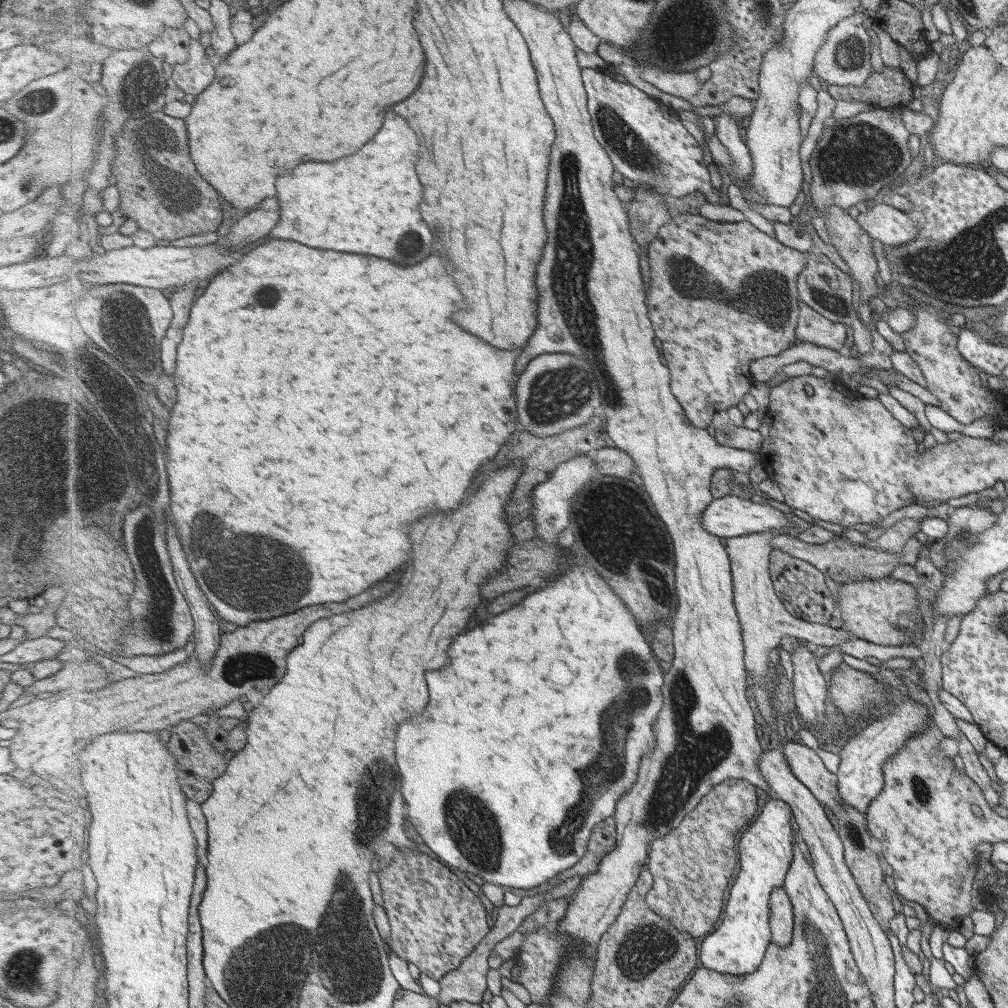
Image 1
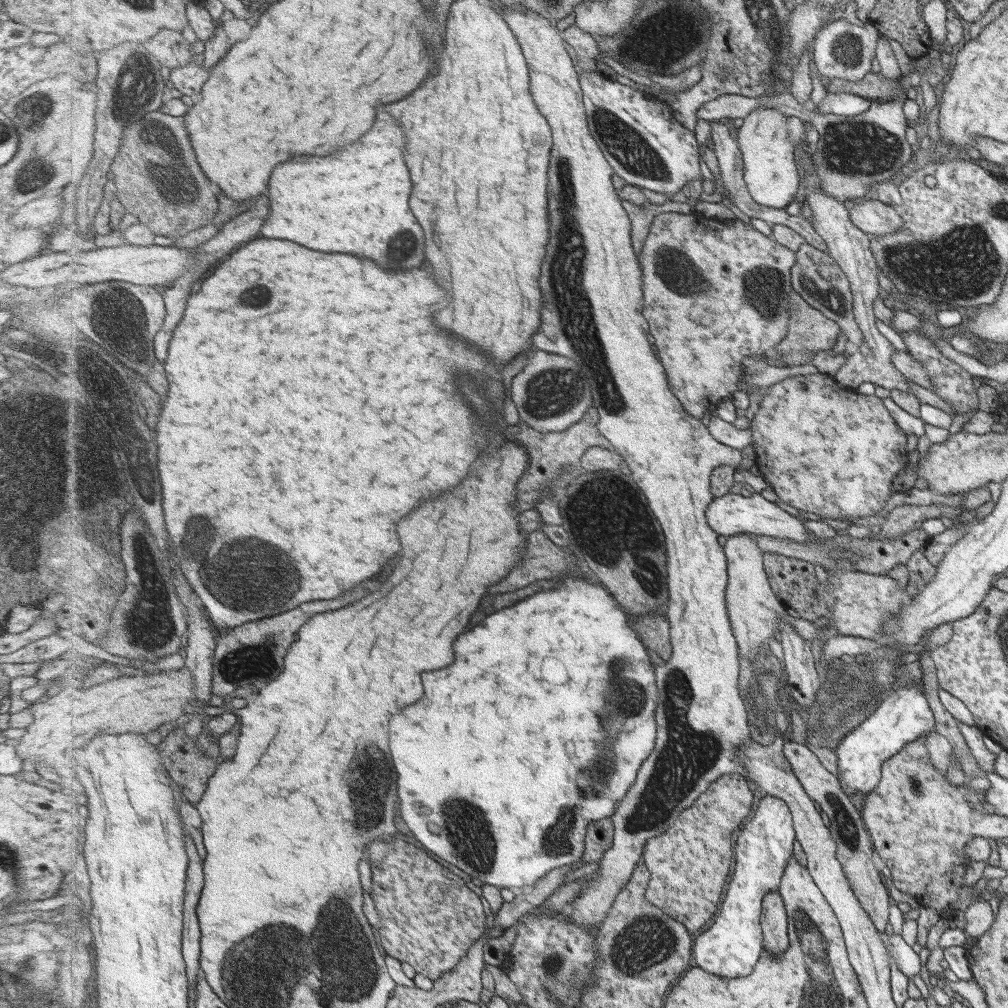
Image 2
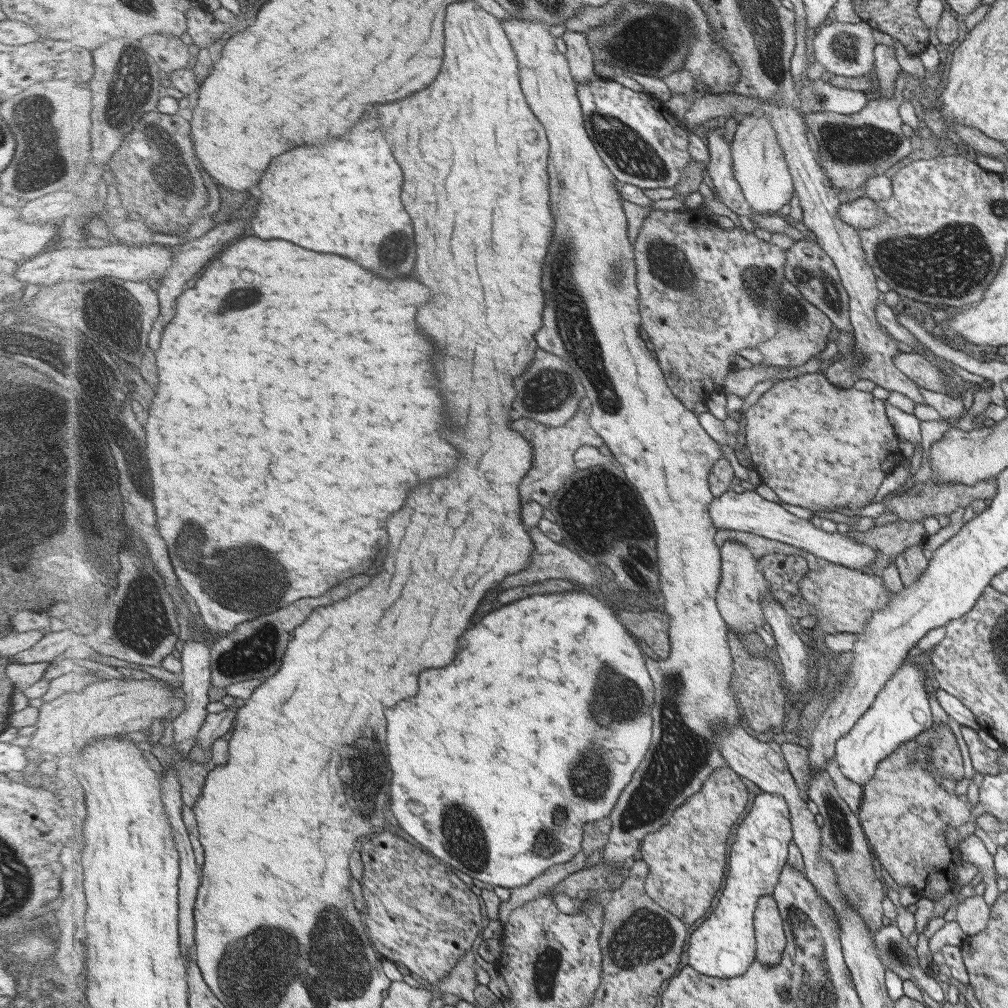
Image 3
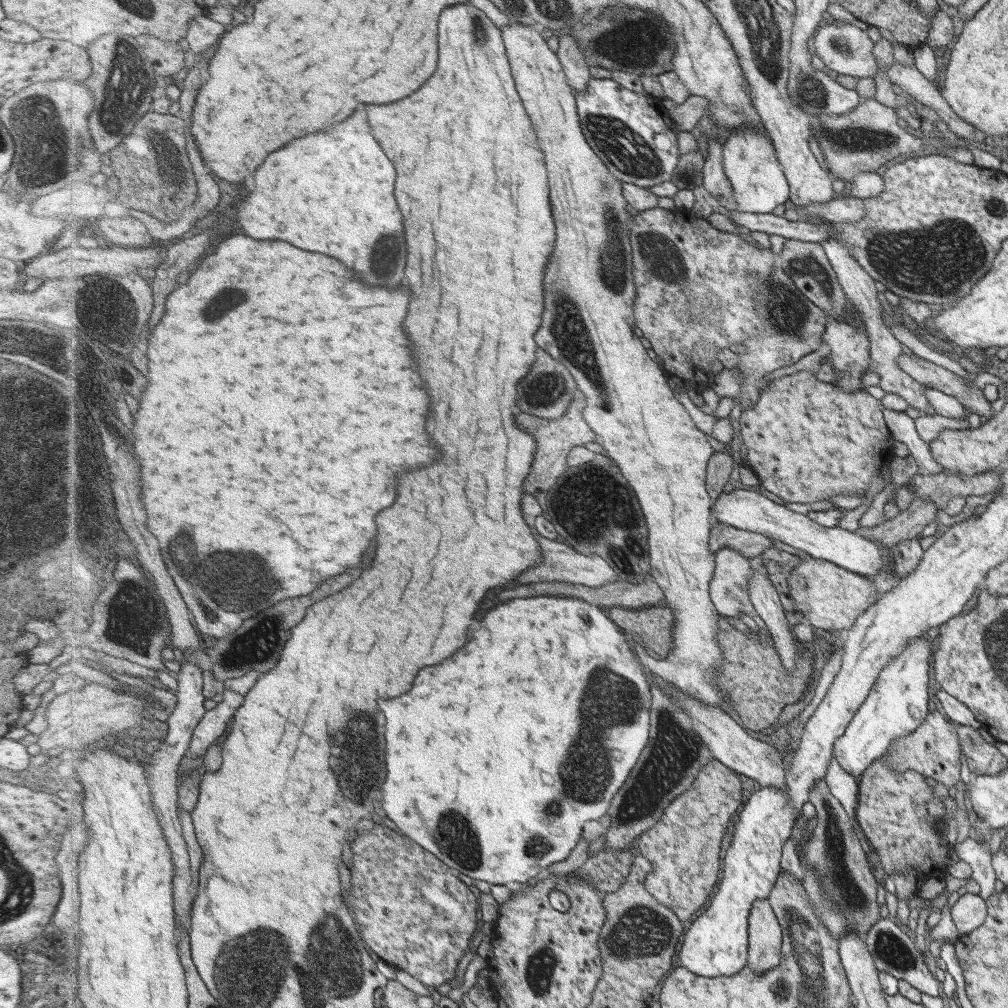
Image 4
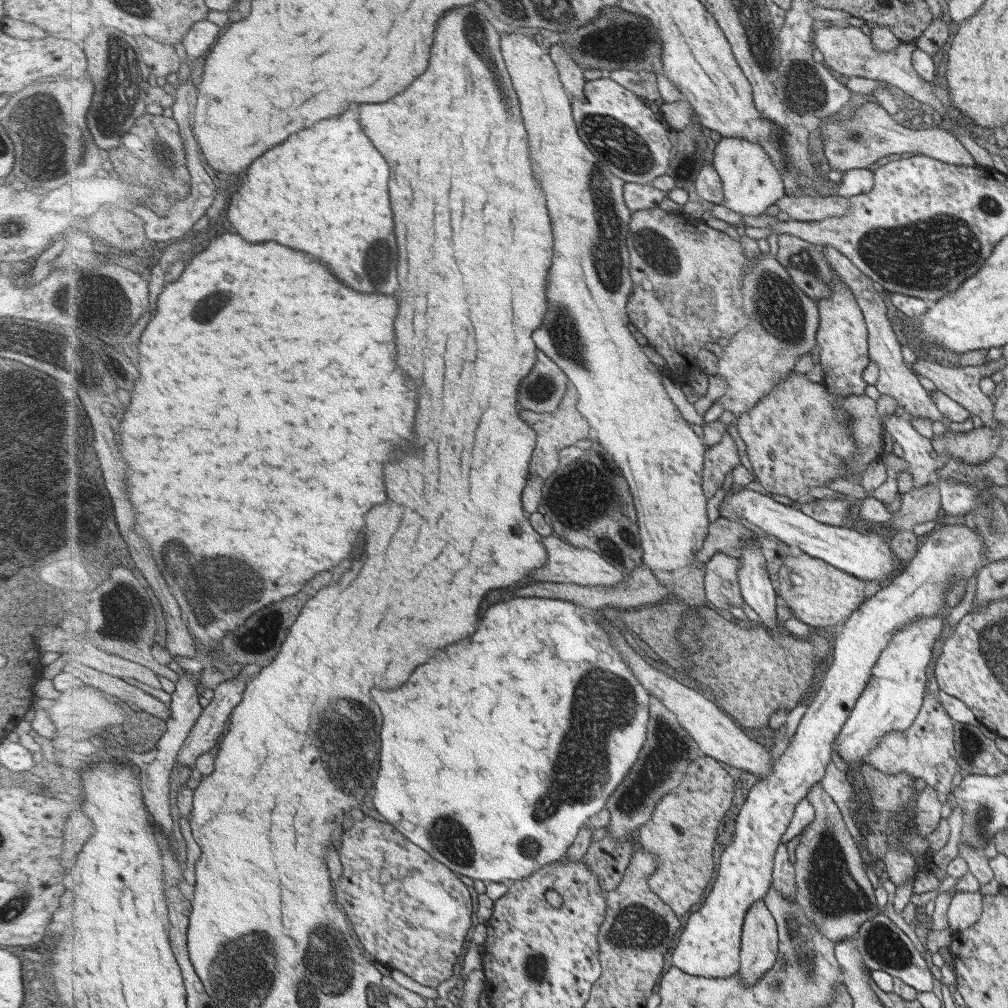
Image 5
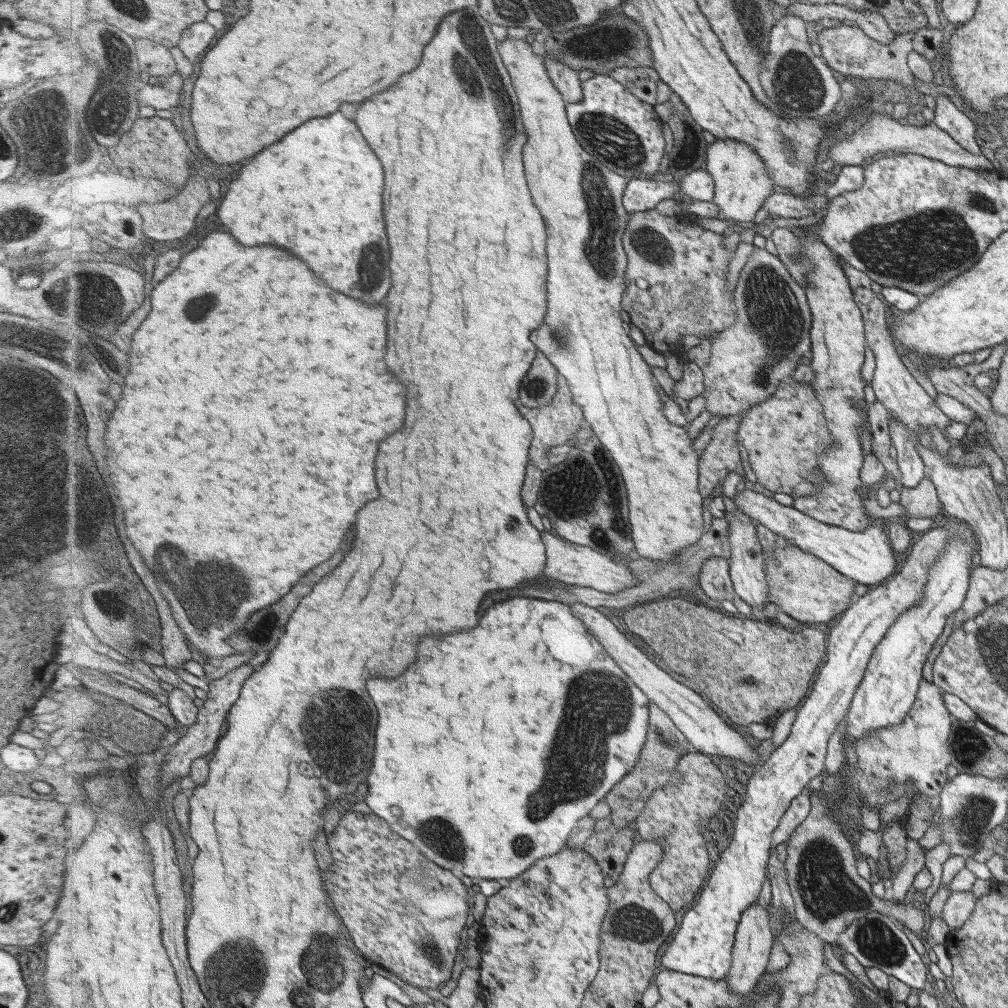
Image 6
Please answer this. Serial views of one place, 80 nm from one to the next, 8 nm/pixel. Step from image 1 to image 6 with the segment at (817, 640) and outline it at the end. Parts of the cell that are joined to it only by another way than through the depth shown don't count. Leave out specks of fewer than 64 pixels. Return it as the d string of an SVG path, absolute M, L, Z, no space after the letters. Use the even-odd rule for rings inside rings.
M713 557L707 559L699 577L698 586L709 598L718 602L731 601L735 598L731 582L731 563L728 558Z

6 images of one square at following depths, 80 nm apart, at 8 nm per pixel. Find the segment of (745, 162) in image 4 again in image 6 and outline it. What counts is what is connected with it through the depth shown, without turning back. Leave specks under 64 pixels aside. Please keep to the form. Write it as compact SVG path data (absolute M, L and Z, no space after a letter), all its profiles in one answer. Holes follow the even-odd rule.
M716 139L707 148L706 169L715 179L715 201L719 220L749 222L759 210L767 196L776 191L774 182L766 171L757 151L746 143L733 142L731 139Z

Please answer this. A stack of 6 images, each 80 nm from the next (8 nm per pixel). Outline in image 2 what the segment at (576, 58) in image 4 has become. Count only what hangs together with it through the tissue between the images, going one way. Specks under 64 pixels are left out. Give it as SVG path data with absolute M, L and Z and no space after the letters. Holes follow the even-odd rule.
M571 24L563 33L563 38L575 50L577 54L577 62L580 68L587 71L595 71L593 66L601 57L600 46L594 34L583 30L580 26Z

